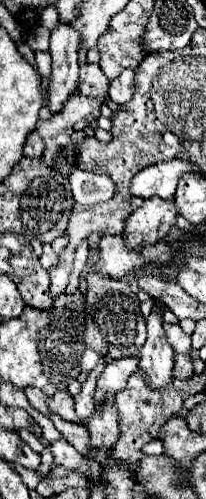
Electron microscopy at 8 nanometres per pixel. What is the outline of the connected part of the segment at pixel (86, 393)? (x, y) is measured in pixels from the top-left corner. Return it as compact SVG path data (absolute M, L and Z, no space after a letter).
M101 356L99 362L97 362L97 366L87 374L87 380L85 380L83 386L81 386L81 392L75 396L75 410L77 410L77 414L79 414L79 418L81 418L83 422L87 422L87 418L91 416L91 412L95 410L95 404L93 404L95 380L97 380L99 374L103 372L105 364L107 364L107 362L105 362L105 358Z

